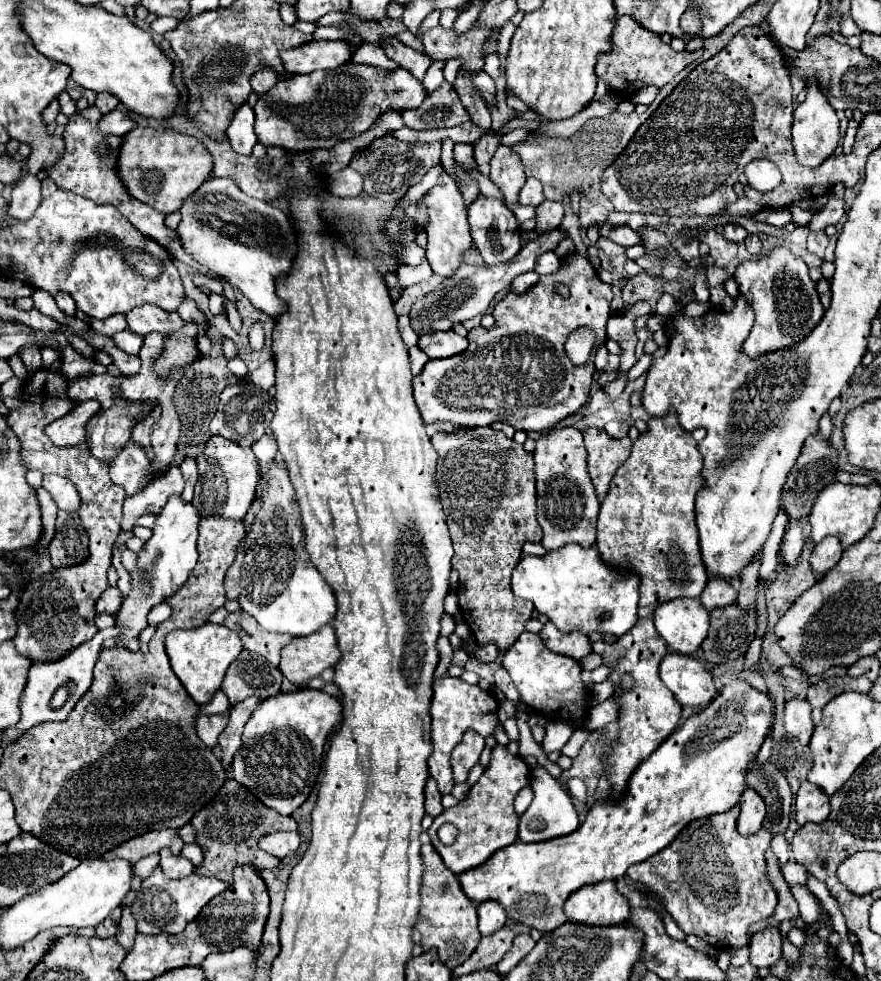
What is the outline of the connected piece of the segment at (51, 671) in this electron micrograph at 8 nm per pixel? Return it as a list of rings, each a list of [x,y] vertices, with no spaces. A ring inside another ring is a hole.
[[[117,625],[107,629],[99,630],[94,639],[90,639],[88,643],[82,643],[80,647],[76,647],[72,653],[68,653],[64,659],[56,661],[56,663],[34,663],[30,667],[30,681],[26,683],[22,697],[20,697],[20,709],[22,709],[22,719],[20,723],[16,723],[16,727],[8,727],[2,733],[2,747],[8,747],[12,743],[16,743],[30,727],[44,723],[44,721],[64,721],[70,711],[74,709],[74,705],[78,703],[78,699],[90,689],[92,679],[94,679],[94,665],[98,661],[102,643],[108,638],[115,637],[122,631]],[[58,689],[66,689],[68,693],[64,697],[56,697]]]

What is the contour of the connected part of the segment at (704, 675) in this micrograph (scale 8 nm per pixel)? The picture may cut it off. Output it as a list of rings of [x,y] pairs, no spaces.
[[[670,653],[660,665],[660,679],[674,693],[680,705],[708,705],[716,697],[716,687],[706,665],[690,655]]]

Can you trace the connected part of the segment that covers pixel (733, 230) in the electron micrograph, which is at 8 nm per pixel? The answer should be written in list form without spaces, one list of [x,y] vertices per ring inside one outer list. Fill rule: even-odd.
[[[726,223],[726,225],[724,225],[724,229],[722,229],[722,235],[724,235],[724,239],[728,239],[728,241],[740,243],[740,241],[744,241],[744,239],[746,239],[748,231],[746,231],[742,225],[736,225],[736,223]]]

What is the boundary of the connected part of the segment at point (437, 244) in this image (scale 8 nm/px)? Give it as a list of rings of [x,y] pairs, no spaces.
[[[444,171],[436,185],[422,197],[420,201],[426,207],[426,215],[428,215],[428,249],[426,249],[426,257],[432,265],[432,271],[438,275],[454,275],[456,267],[462,265],[462,255],[472,247],[472,237],[470,237],[470,227],[468,227],[468,219],[466,219],[466,207],[464,201],[460,199],[456,181]]]

